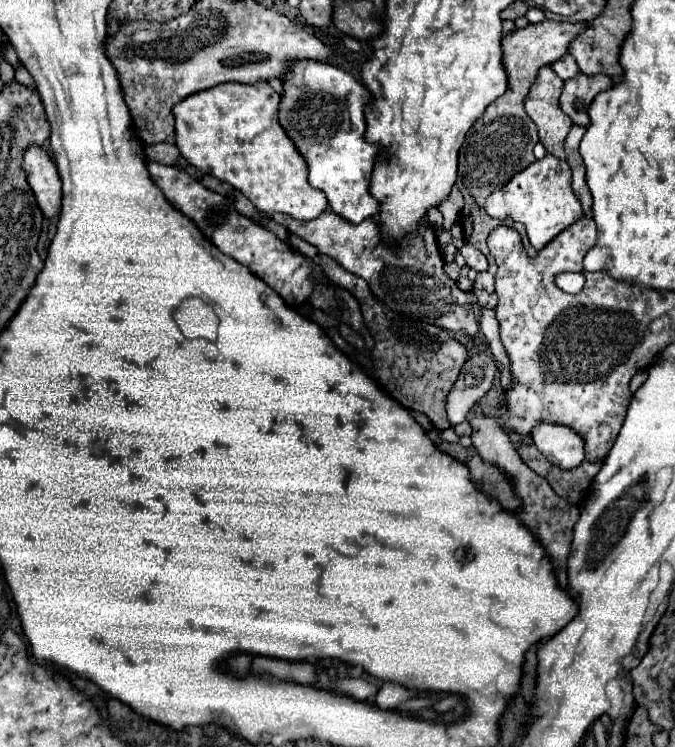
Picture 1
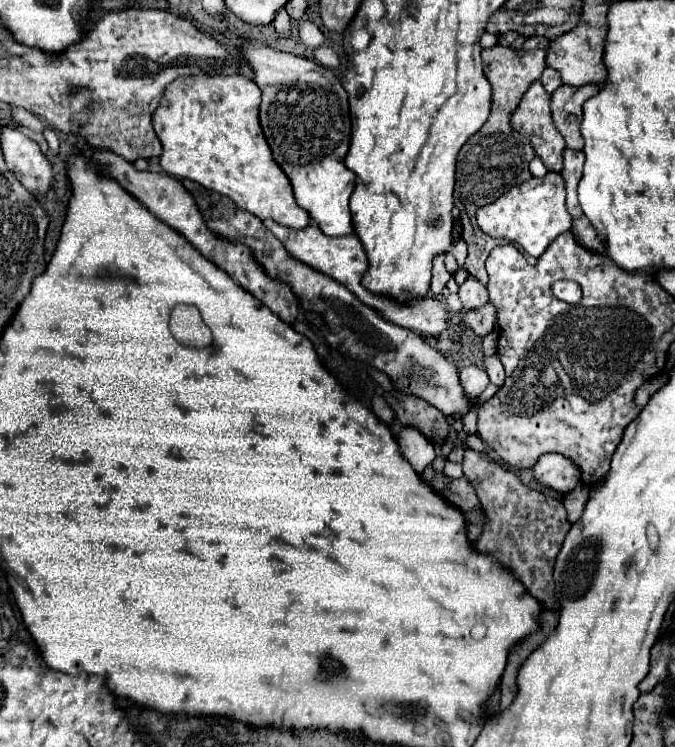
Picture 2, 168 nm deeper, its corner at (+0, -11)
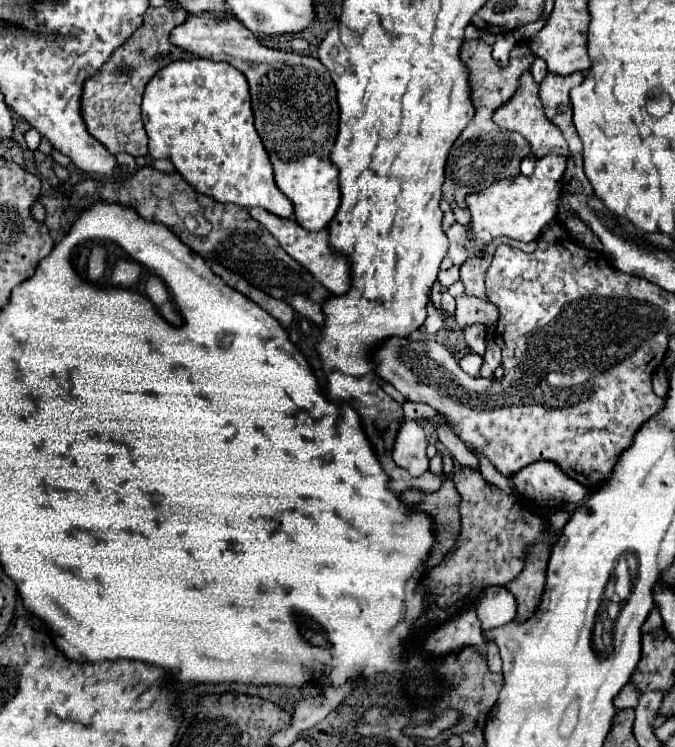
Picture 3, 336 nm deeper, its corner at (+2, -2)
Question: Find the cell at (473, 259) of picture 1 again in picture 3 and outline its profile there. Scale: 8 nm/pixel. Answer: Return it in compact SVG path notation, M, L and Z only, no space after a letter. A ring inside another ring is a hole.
M460 296L456 300L456 324L460 330L482 322L482 324L494 324L498 320L498 308L492 302L484 302L480 298Z

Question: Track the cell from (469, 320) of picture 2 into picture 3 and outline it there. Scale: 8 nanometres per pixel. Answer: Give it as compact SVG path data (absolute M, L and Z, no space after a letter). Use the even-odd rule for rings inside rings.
M474 324L474 326L466 328L466 330L464 330L464 336L466 336L466 344L470 346L472 352L484 354L484 350L486 350L486 342L484 342L486 326L484 326L484 324Z

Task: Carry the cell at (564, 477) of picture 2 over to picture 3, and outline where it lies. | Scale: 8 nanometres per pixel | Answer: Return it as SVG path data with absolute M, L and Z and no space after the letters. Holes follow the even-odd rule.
M534 462L514 474L512 480L518 494L532 502L556 500L562 504L580 504L588 494L582 484L562 474L552 462Z

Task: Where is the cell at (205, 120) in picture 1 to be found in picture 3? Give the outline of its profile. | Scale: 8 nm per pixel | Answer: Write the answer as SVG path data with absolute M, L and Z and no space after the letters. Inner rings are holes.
M192 58L188 62L178 60L168 64L146 84L142 98L142 120L150 138L148 154L152 158L168 158L194 190L222 204L238 204L244 208L258 206L280 218L294 216L290 200L274 186L274 172L268 154L262 146L262 140L258 138L258 132L254 130L248 82L234 66L204 58Z

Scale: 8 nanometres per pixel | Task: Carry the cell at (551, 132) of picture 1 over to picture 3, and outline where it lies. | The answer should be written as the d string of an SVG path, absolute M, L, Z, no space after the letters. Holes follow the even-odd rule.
M524 72L520 76L520 86L516 90L516 94L502 106L498 108L494 114L492 114L492 120L506 128L506 130L512 130L512 132L520 132L532 146L532 154L536 158L542 158L550 152L556 152L556 154L562 154L562 156L568 156L568 146L566 146L566 140L562 138L562 132L550 122L544 118L544 110L542 110L542 102L538 98L538 84L534 82L532 74L530 72Z

